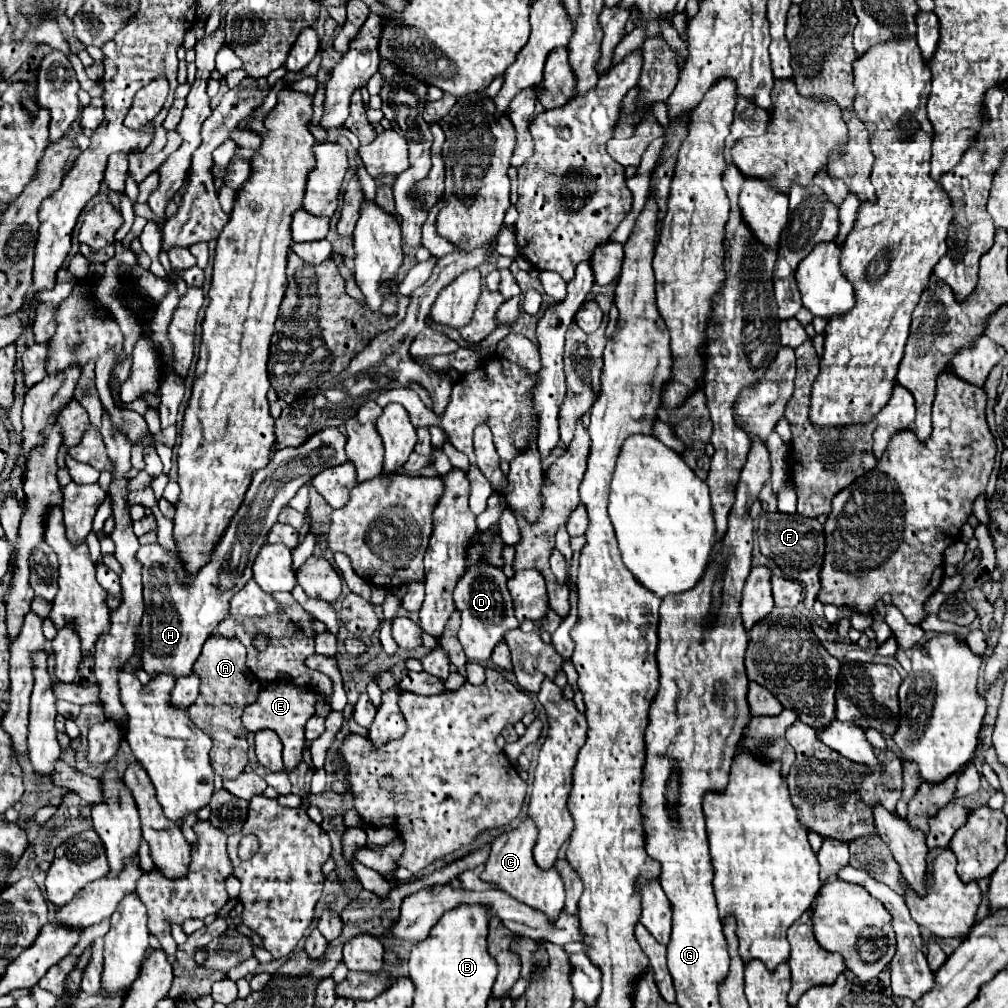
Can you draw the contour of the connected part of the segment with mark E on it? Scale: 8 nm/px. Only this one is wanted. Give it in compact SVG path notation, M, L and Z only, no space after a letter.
M276 679L268 683L254 705L248 705L242 715L242 725L248 731L262 731L270 729L274 731L283 745L284 768L294 768L302 760L304 748L304 725L306 721L316 713L316 693L310 691L310 687L296 687L290 683L290 679Z

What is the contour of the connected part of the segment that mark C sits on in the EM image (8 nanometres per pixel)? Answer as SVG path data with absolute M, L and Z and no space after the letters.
M526 819L518 829L512 829L508 833L500 835L492 843L490 857L486 861L486 869L482 871L480 879L496 885L500 891L508 893L516 901L520 901L536 911L546 913L546 917L550 921L554 921L554 919L558 919L560 911L564 909L564 883L554 867L544 871L534 863L532 847L534 847L536 837L538 837L538 829L536 829L534 821L530 821L530 819Z

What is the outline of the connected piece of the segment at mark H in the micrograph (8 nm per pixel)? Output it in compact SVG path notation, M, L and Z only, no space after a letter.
M330 427L324 429L316 435L312 435L304 445L300 447L288 447L282 451L276 451L270 459L270 463L260 469L258 473L254 473L252 485L246 493L246 499L242 503L242 507L238 509L238 513L234 515L230 527L226 529L224 537L220 539L220 543L216 545L212 559L208 565L204 565L196 575L188 575L190 577L190 585L180 583L180 577L176 575L176 565L182 567L182 561L178 559L176 553L168 553L164 551L158 543L154 545L144 545L138 549L136 557L142 563L142 581L144 581L144 617L142 617L142 637L144 637L144 671L154 677L158 673L170 673L174 679L178 677L186 677L192 673L192 665L200 655L200 649L204 645L204 641L214 633L214 629L218 627L218 623L228 615L230 609L230 599L252 579L252 565L254 565L254 557L258 555L258 549L262 549L262 545L266 545L266 537L272 529L272 525L278 521L278 513L288 505L288 501L298 493L298 489L308 483L314 475L318 475L322 469L328 467L336 467L348 461L346 453L344 453L344 445L346 445L346 437Z

